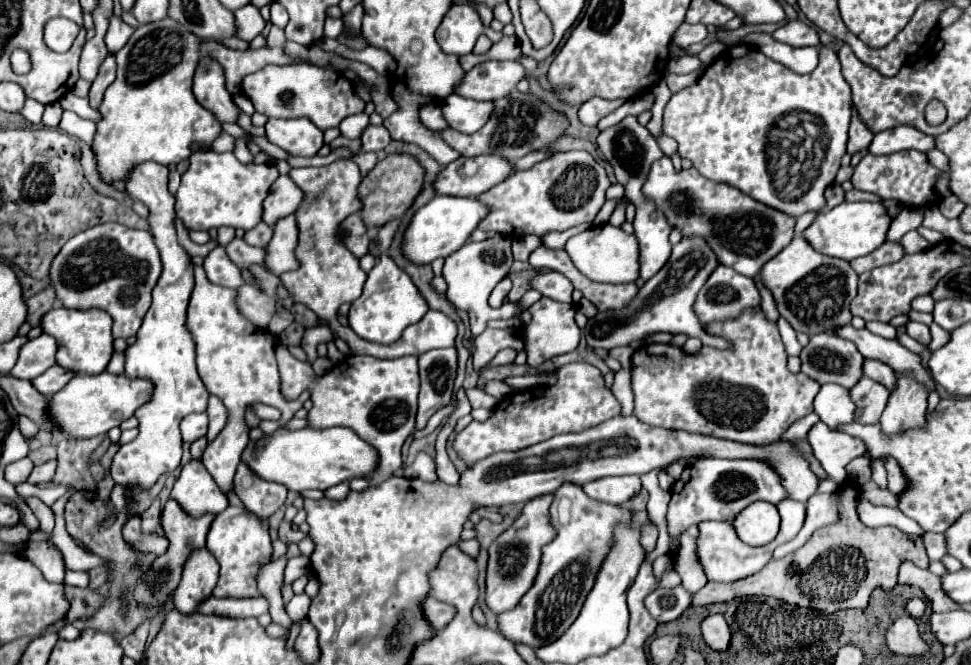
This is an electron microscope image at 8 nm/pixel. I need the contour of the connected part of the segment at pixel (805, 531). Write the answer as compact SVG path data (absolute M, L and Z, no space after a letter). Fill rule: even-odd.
M813 494L811 500L807 502L807 518L805 518L801 532L793 540L789 540L787 544L777 546L773 552L773 558L779 560L791 552L799 550L811 538L811 534L815 530L827 526L827 514L831 514L831 522L837 520L837 504L835 504L833 494Z

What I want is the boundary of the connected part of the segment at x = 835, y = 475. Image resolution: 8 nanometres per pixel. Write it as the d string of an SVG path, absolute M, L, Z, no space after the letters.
M817 422L809 430L807 440L813 448L813 456L828 474L827 479L820 482L818 493L835 492L845 480L845 466L865 452L865 444L861 440L843 432L835 432L823 422Z

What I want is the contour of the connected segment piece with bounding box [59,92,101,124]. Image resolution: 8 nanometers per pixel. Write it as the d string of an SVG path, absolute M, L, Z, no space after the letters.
M69 92L59 101L59 103L64 110L71 110L82 118L93 120L95 124L101 120L99 112L90 107L88 97L81 98Z

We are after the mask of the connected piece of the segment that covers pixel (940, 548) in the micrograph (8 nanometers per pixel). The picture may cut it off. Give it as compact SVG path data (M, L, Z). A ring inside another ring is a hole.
M923 536L923 544L927 548L927 556L931 560L941 560L947 554L943 536Z

